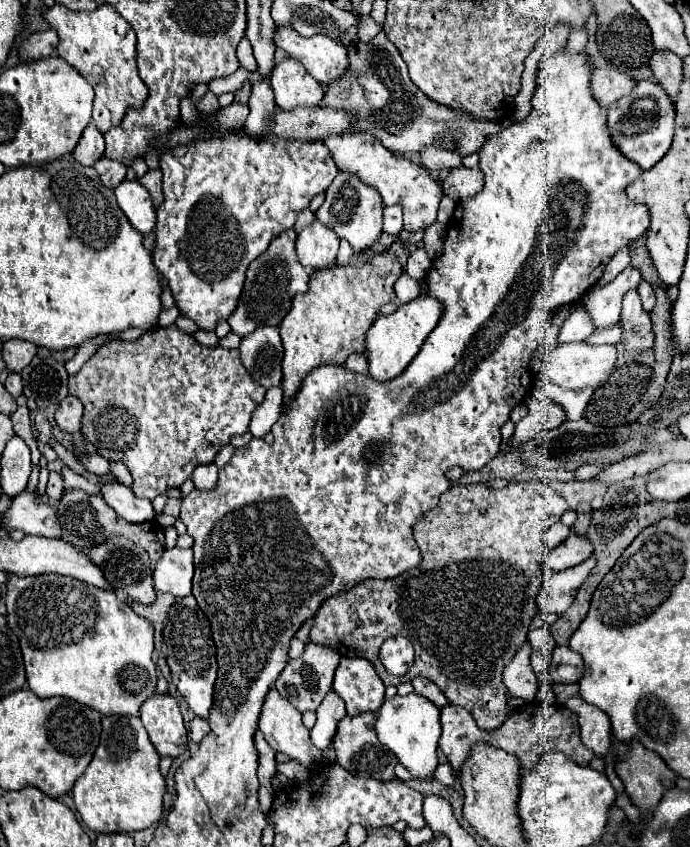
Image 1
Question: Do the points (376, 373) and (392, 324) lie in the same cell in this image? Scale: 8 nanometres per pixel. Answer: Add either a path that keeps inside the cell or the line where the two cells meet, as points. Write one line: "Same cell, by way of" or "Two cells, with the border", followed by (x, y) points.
Same cell, by way of (381, 365)

